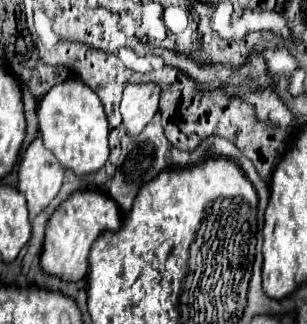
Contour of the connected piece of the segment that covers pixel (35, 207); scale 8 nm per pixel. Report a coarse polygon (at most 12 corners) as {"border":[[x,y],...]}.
{"border":[[36,138],[24,152],[18,190],[30,216],[58,196],[64,168]]}

